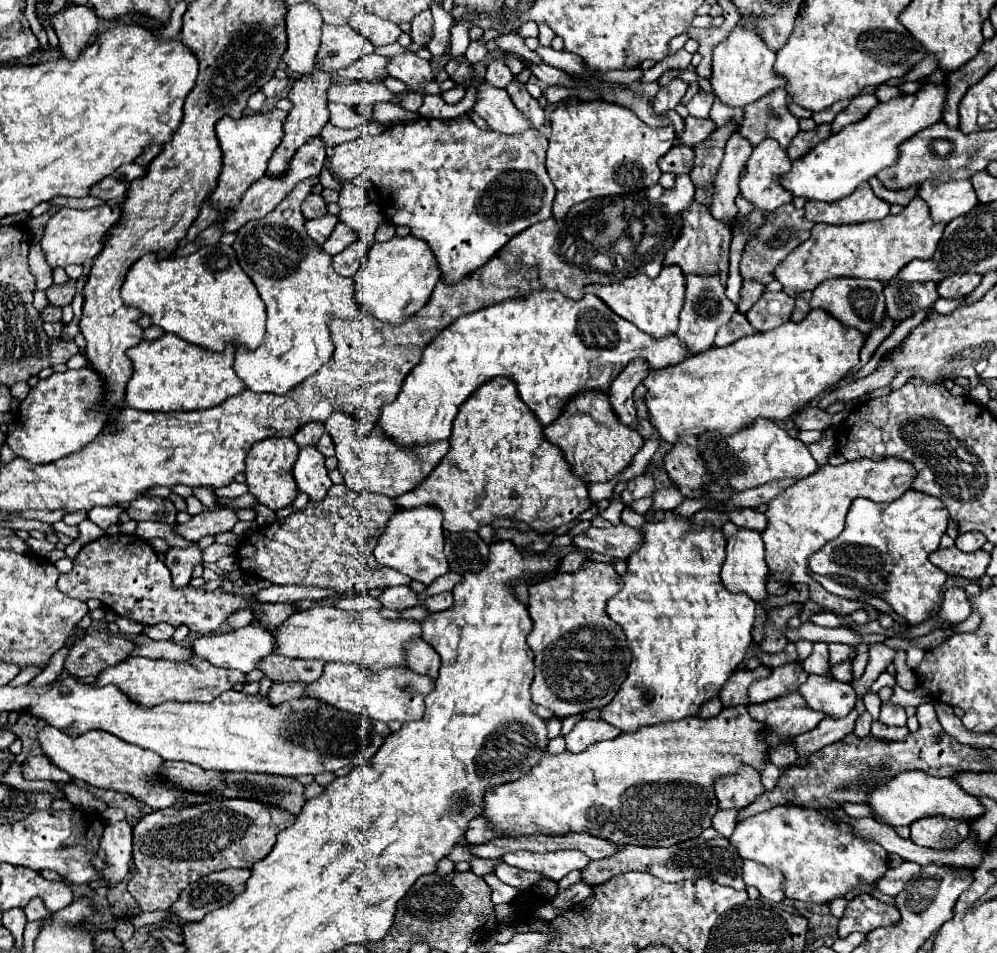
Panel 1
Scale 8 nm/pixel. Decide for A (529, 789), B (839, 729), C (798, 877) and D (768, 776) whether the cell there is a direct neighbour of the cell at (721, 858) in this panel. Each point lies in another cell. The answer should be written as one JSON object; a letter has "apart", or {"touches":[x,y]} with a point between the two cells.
{"A":{"touches":[661,846]},"B":"apart","C":{"touches":[735,849]},"D":"apart"}

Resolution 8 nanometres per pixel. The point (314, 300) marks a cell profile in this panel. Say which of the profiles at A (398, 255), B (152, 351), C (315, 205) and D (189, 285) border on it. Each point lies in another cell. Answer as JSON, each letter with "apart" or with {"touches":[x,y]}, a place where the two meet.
{"A":{"touches":[355,290]},"B":{"touches":[235,371]},"C":{"touches":[300,206]},"D":{"touches":[258,295]}}

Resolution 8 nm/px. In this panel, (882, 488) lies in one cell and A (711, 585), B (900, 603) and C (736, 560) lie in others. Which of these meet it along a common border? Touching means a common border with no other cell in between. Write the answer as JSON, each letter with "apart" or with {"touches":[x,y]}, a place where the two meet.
{"A":"apart","B":{"touches":[845,519]},"C":{"touches":[764,556]}}

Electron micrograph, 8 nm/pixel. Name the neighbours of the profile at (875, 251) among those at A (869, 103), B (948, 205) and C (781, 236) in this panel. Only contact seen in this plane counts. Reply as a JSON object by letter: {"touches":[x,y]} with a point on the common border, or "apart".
{"A":"apart","B":{"touches":[929,210]},"C":{"touches":[792,251]}}

